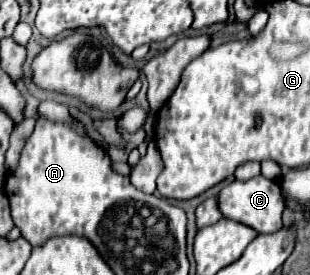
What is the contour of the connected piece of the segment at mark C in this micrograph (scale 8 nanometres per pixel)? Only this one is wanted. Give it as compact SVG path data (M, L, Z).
M263 175L249 181L233 181L219 193L219 209L223 217L253 227L257 233L273 233L281 229L281 213L285 209L285 195L277 181L265 179Z

